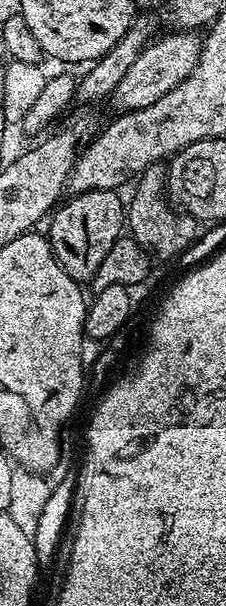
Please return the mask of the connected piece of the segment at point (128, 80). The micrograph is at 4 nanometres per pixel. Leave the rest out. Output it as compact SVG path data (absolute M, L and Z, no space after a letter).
M172 30L169 33L169 36L161 35L148 43L138 54L138 58L134 58L130 70L126 70L122 77L122 82L114 86L110 97L113 113L133 112L139 108L154 106L158 98L170 94L174 86L182 83L196 69L200 61L201 37L192 30Z

